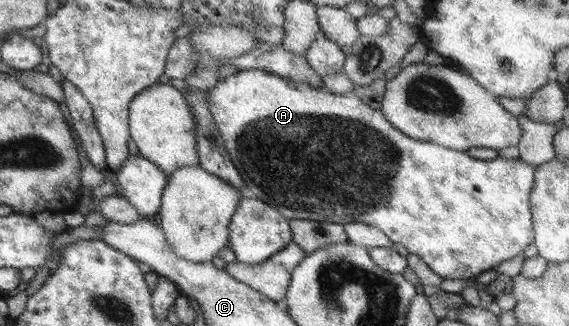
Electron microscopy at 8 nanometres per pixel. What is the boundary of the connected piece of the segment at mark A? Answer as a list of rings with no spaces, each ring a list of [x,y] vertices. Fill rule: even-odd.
[[[239,70],[234,75],[219,81],[208,93],[208,104],[215,123],[219,126],[225,147],[229,152],[233,165],[245,184],[246,193],[254,196],[279,211],[288,220],[299,219],[311,222],[331,222],[344,226],[346,223],[357,222],[375,226],[392,241],[407,249],[408,253],[419,255],[433,273],[443,280],[475,280],[479,274],[493,270],[503,261],[513,259],[523,253],[527,245],[534,243],[534,227],[530,208],[530,193],[533,189],[534,165],[529,165],[519,158],[501,158],[481,161],[473,159],[466,152],[455,151],[436,143],[411,139],[398,129],[395,129],[379,109],[371,109],[357,96],[335,95],[325,87],[311,87],[309,83],[293,83],[286,78],[262,71]]]

